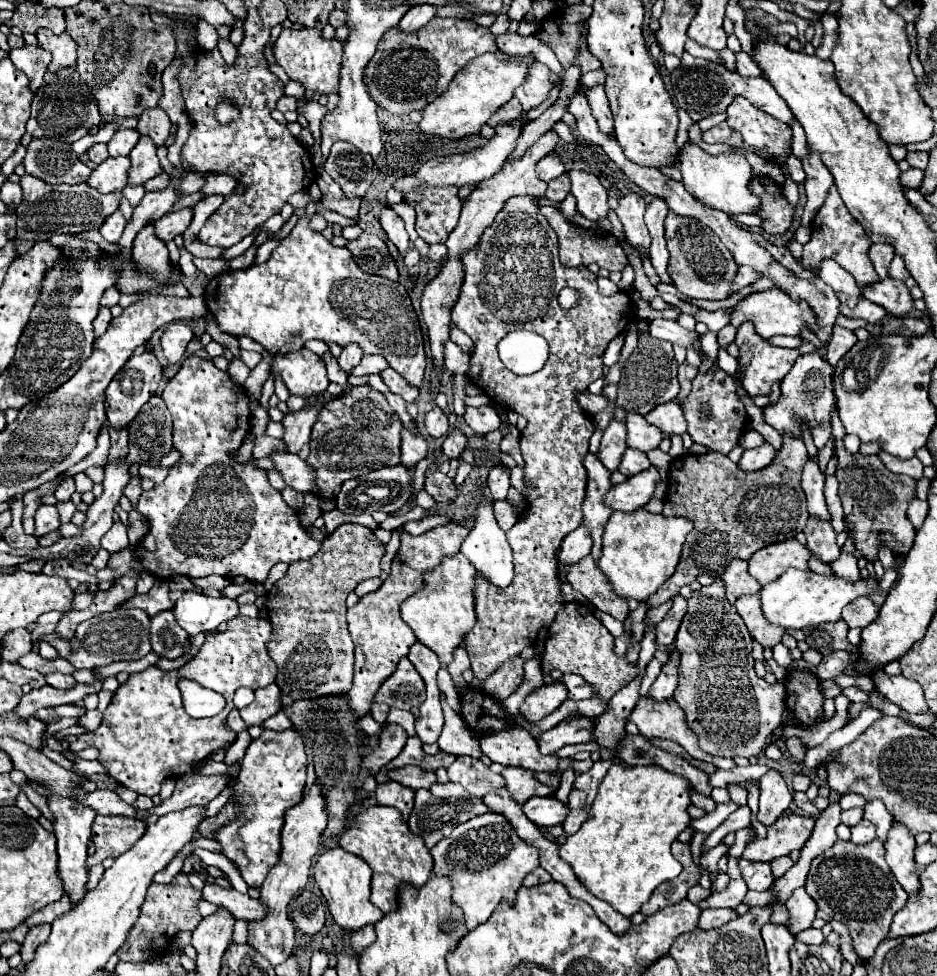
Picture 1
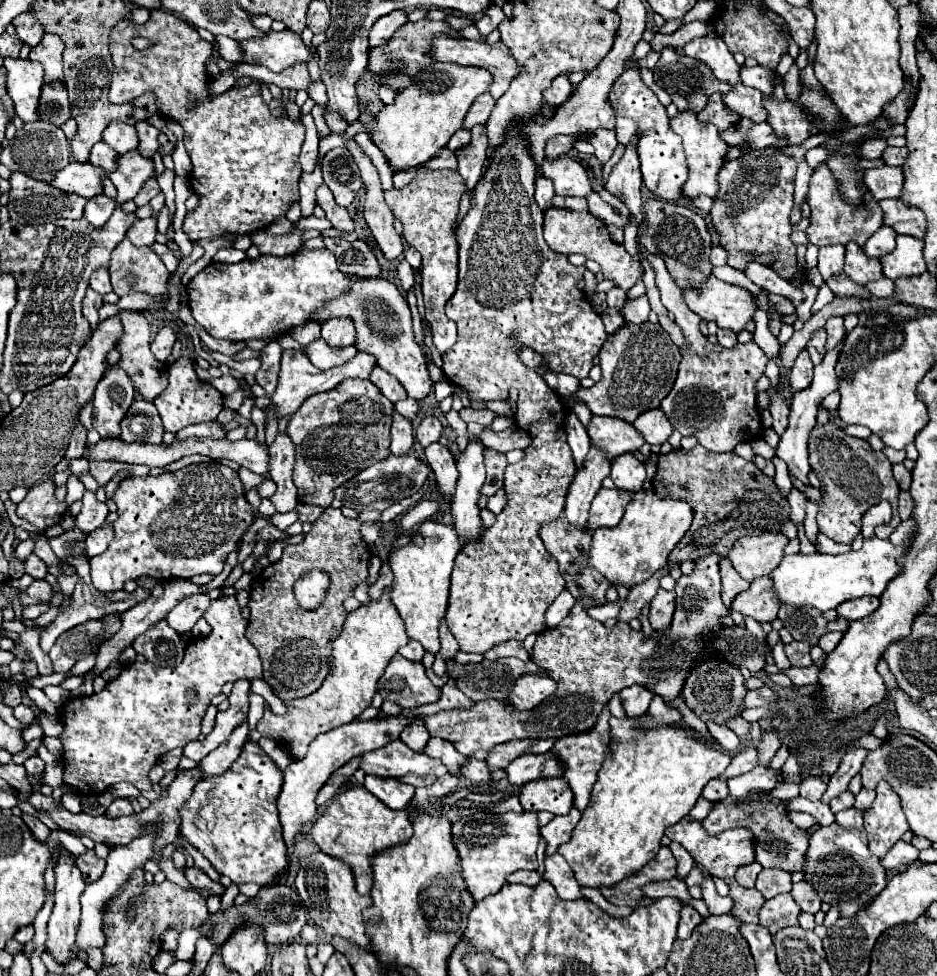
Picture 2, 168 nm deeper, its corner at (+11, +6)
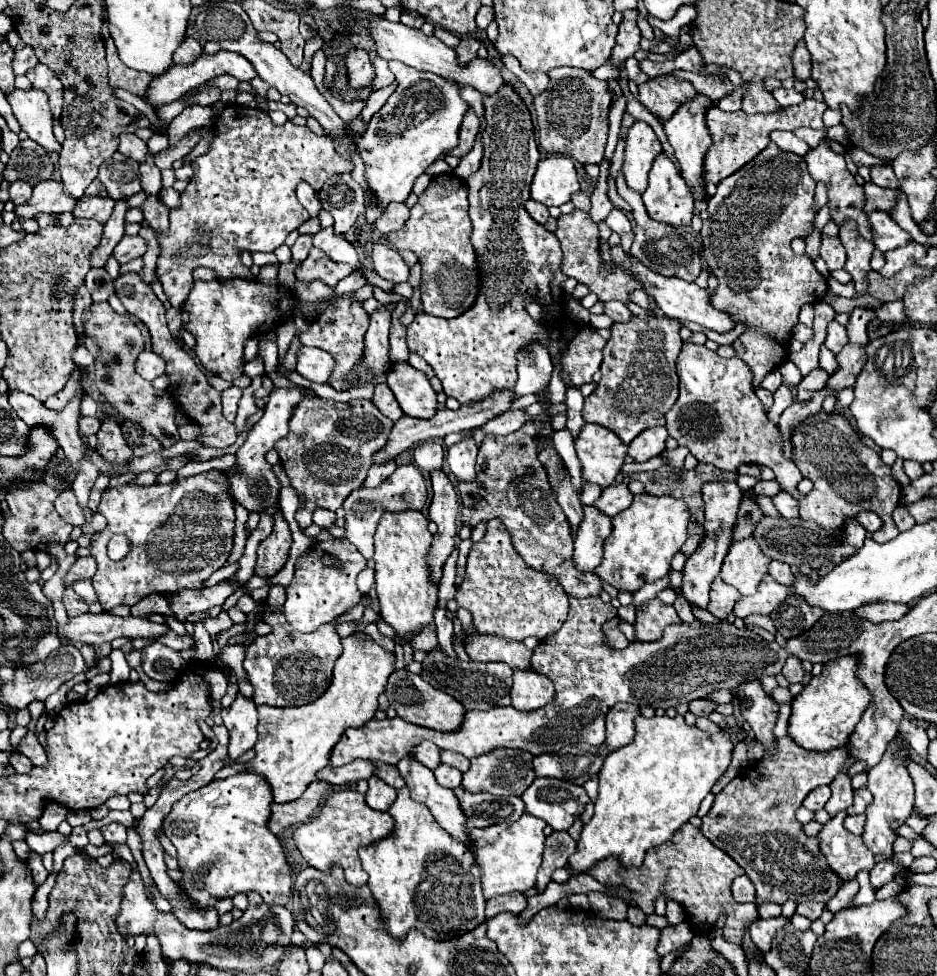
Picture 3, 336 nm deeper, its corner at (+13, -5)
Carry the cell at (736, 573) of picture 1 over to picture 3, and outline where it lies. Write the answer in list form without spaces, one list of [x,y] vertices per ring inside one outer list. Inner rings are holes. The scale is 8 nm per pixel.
[[[716,578],[712,582],[712,592],[710,592],[710,606],[708,612],[712,612],[716,618],[726,620],[726,616],[732,612],[734,604],[740,600],[740,594],[736,588],[730,588],[722,578]]]

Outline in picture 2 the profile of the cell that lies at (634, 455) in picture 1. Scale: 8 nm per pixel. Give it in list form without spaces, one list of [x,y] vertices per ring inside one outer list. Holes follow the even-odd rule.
[[[620,455],[620,459],[612,461],[612,473],[610,473],[616,489],[636,493],[642,489],[642,483],[646,479],[644,465],[632,455]]]

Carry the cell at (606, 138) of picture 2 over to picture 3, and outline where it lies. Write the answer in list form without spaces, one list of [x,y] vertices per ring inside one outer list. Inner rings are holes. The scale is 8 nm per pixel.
[[[604,160],[600,164],[600,178],[598,178],[598,184],[596,184],[596,190],[592,192],[590,200],[592,200],[592,210],[590,210],[590,216],[594,222],[600,222],[604,220],[610,210],[614,208],[610,198],[608,198],[608,168],[610,168],[610,162]]]

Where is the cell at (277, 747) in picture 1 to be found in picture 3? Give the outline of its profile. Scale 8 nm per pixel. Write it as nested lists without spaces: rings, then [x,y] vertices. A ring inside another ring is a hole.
[[[240,772],[240,774],[234,774],[234,776],[228,776],[224,780],[212,780],[210,784],[202,786],[200,790],[194,790],[190,794],[186,794],[186,798],[178,800],[174,806],[172,806],[172,812],[164,818],[164,834],[172,840],[172,844],[176,846],[178,850],[178,862],[180,862],[180,872],[184,874],[182,878],[182,892],[198,906],[214,906],[218,898],[232,898],[234,894],[238,892],[258,892],[262,896],[262,900],[266,904],[286,904],[288,898],[290,898],[290,892],[292,892],[292,878],[290,878],[290,866],[286,862],[286,856],[284,856],[284,848],[280,844],[280,840],[268,830],[268,820],[270,820],[270,804],[272,804],[272,794],[270,794],[270,784],[266,782],[266,778],[262,778],[262,774],[254,774],[254,772]]]

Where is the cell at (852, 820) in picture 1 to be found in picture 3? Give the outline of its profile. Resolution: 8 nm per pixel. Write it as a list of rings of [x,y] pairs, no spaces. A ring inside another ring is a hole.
[[[852,758],[846,760],[844,770],[842,770],[842,772],[834,778],[834,782],[830,784],[832,796],[830,796],[830,800],[826,802],[826,806],[824,806],[824,810],[826,810],[830,816],[838,814],[838,810],[846,810],[846,808],[852,806],[854,790],[852,790],[852,786],[850,786],[850,778],[846,776],[846,770],[848,770],[850,764],[852,764]]]

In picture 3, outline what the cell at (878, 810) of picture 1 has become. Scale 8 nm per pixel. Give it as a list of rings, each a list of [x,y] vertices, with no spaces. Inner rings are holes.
[[[860,788],[854,792],[854,804],[850,806],[852,814],[864,814],[866,806],[872,802],[872,794],[866,788]]]

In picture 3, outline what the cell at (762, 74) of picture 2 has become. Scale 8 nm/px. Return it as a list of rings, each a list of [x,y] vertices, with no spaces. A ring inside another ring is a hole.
[[[774,88],[772,90],[772,96],[778,100],[778,104],[780,106],[794,106],[794,104],[798,104],[798,102],[804,102],[804,96],[800,94],[800,92],[796,92],[796,90],[786,90],[786,88]]]

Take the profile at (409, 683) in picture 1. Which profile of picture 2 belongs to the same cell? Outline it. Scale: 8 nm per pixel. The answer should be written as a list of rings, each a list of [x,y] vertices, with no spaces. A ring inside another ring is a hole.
[[[394,655],[386,667],[378,681],[378,693],[388,701],[398,703],[402,709],[414,709],[440,699],[440,687],[434,687],[426,677],[424,665],[408,661],[402,655]]]

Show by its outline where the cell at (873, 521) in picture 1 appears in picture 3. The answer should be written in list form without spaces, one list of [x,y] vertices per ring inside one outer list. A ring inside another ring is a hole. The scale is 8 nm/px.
[[[820,412],[808,418],[796,426],[792,446],[792,460],[800,474],[814,482],[812,492],[800,502],[802,518],[818,522],[818,526],[830,530],[830,534],[842,534],[842,522],[846,522],[846,518],[856,518],[858,512],[872,510],[884,516],[884,524],[888,524],[888,540],[900,534],[892,520],[892,512],[900,502],[900,484],[894,482],[890,466],[880,460],[878,452],[860,442],[860,434],[842,414]]]

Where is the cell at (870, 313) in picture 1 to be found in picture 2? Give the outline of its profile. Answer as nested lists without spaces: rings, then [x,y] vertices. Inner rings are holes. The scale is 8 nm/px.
[[[840,273],[838,277],[828,279],[826,283],[832,289],[832,293],[840,295],[840,297],[852,297],[852,295],[856,295],[856,297],[870,297],[870,291],[864,285],[852,283],[852,279],[846,273]]]

